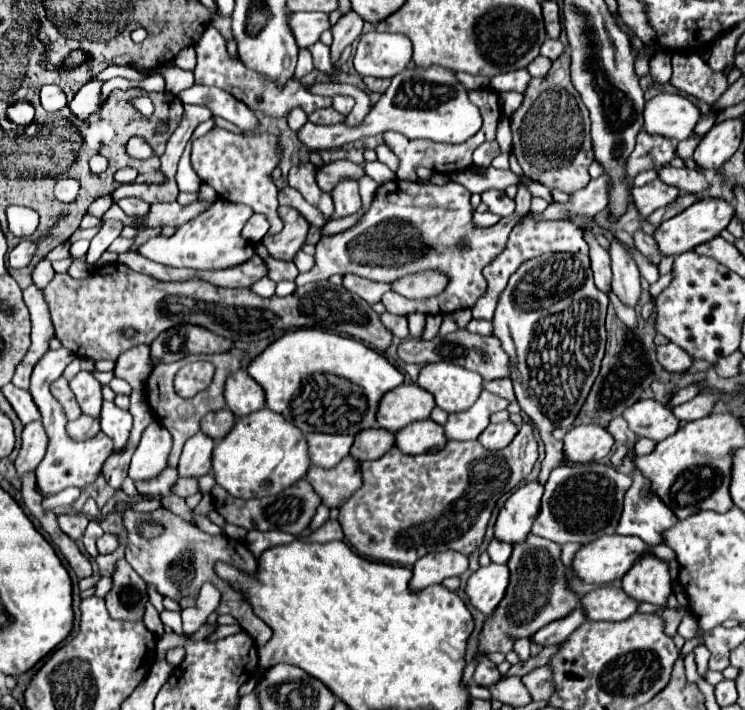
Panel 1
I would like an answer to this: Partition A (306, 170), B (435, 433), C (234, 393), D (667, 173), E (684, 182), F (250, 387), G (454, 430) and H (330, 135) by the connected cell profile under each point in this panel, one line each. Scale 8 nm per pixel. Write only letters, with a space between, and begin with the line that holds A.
A
B
C F
D E
G
H

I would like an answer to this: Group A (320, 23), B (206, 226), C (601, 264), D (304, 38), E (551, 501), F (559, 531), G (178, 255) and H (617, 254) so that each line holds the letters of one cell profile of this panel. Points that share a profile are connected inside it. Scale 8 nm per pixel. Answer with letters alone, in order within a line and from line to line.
A D
B G
C
E F
H

